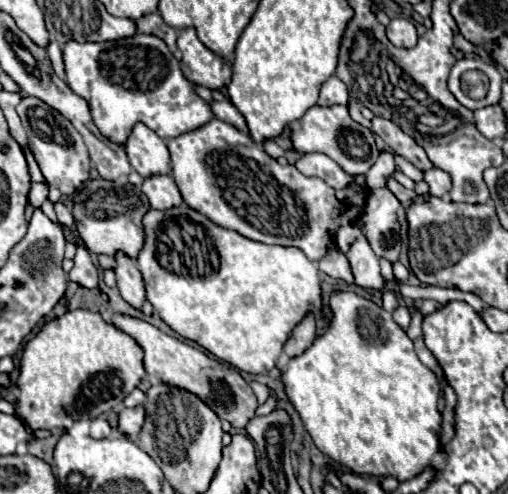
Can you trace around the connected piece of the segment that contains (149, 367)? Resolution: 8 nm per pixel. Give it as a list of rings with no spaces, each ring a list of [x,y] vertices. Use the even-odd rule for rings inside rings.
[[[115,314],[107,322],[113,324],[115,328],[119,328],[121,332],[129,334],[143,348],[143,352],[145,352],[145,372],[149,376],[153,376],[157,382],[167,384],[167,386],[175,386],[179,390],[187,390],[187,392],[199,396],[203,402],[207,402],[213,408],[213,412],[221,420],[229,420],[233,428],[239,428],[239,430],[245,428],[247,420],[251,420],[255,416],[255,408],[257,408],[255,394],[253,394],[251,386],[243,380],[243,376],[237,370],[233,370],[231,366],[221,364],[215,358],[209,358],[205,352],[201,352],[201,350],[185,344],[183,340],[177,340],[177,338],[165,334],[163,330],[159,330],[157,326],[153,326],[153,324],[149,324],[149,322],[141,320],[141,318],[127,316],[127,314]],[[215,380],[221,380],[221,382],[229,384],[231,394],[235,398],[235,406],[231,406],[231,408],[225,406],[223,408],[223,406],[219,406],[219,404],[215,404],[215,402],[209,400],[209,396],[213,392],[213,382]]]

